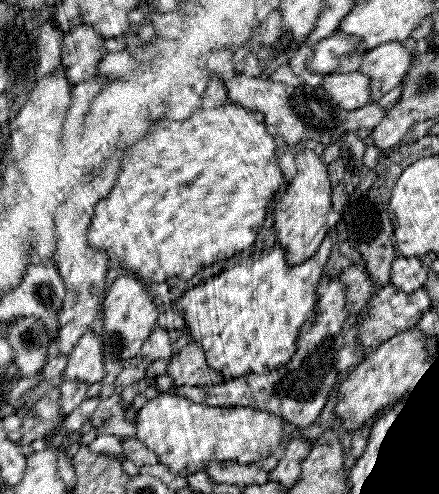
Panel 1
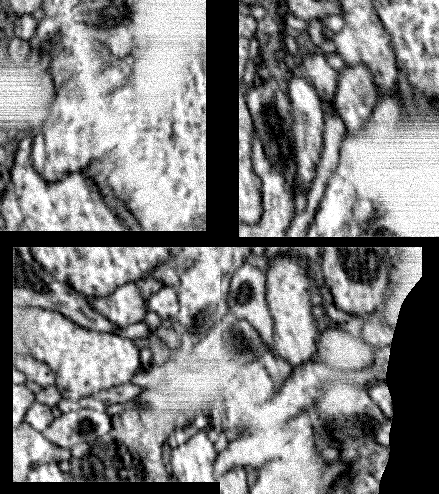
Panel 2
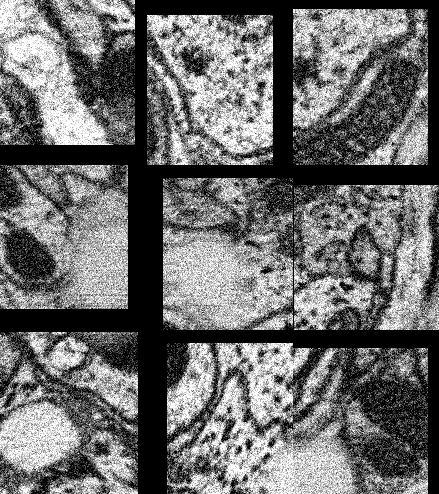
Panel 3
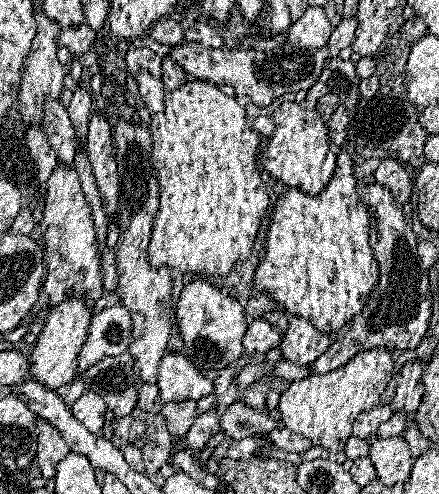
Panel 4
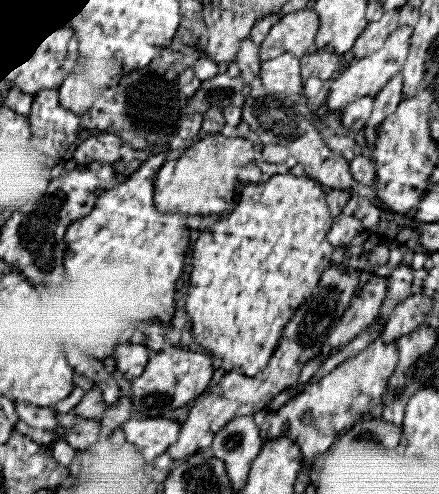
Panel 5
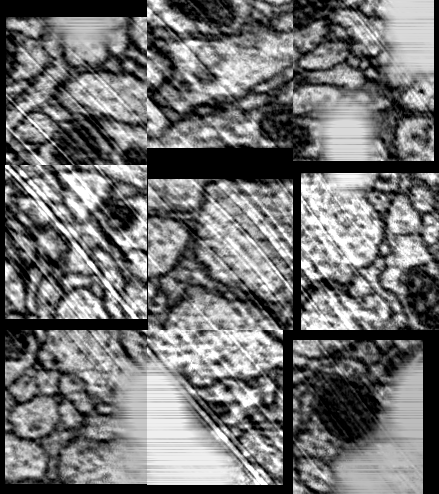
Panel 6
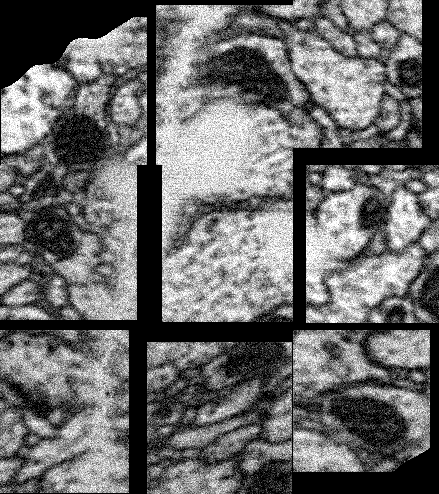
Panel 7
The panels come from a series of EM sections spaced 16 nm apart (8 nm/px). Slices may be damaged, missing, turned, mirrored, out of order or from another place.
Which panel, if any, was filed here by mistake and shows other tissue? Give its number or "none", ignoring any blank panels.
3

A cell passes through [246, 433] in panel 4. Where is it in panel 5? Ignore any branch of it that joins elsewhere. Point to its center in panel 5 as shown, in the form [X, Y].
[82, 434]

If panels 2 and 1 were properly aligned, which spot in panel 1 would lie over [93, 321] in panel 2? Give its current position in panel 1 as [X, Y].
[207, 395]

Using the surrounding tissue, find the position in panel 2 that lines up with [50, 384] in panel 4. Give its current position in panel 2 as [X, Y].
[297, 364]

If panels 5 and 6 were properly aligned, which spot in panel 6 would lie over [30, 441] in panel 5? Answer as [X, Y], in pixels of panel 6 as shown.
[23, 291]

